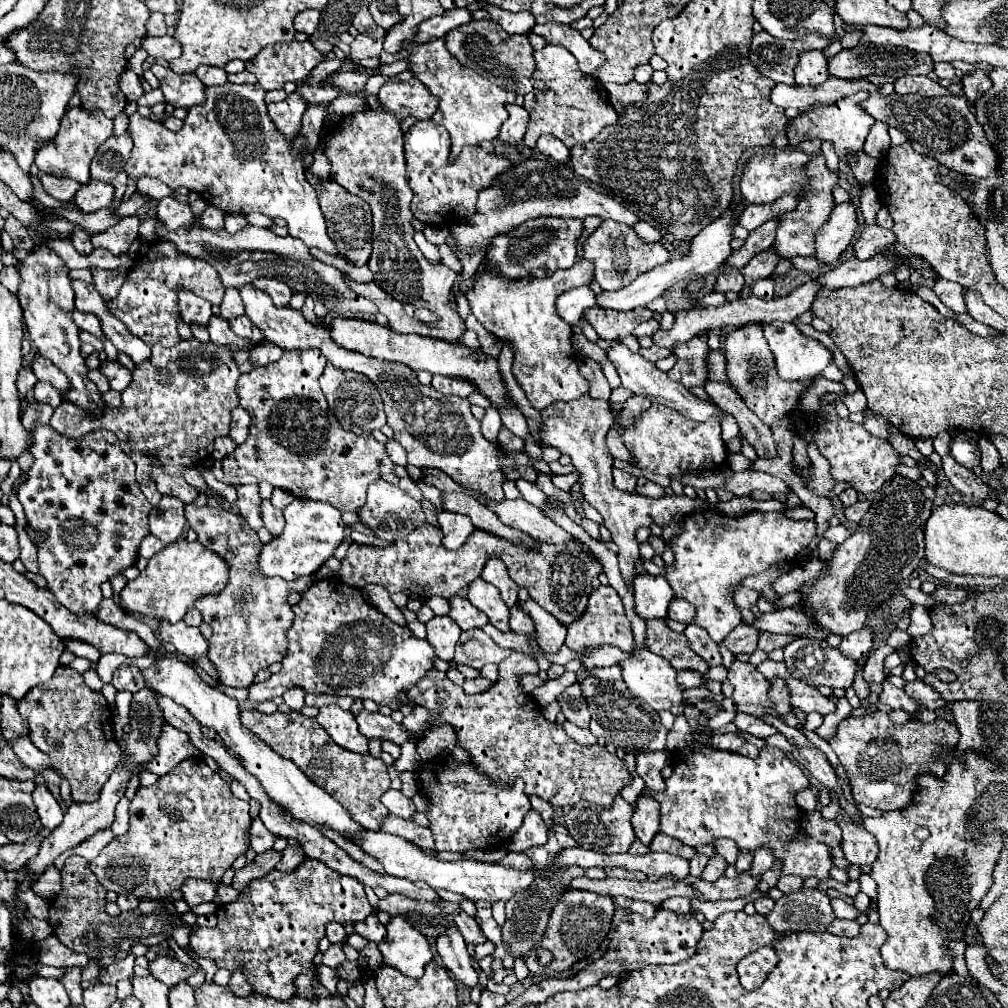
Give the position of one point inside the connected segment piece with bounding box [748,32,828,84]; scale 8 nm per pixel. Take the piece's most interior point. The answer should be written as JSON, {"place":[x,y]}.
{"place":[773,58]}

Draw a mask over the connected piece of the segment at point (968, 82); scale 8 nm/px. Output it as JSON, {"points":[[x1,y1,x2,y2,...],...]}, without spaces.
{"points":[[972,70,964,74,962,86,964,86,964,96,970,98,970,104,974,104,974,100,992,86,992,82,984,70]]}

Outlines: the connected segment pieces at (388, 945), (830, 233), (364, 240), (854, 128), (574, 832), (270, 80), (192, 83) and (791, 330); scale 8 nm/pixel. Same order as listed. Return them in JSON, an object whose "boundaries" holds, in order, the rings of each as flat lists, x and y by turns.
{"boundaries":[[[398,916,390,920,386,930,386,940,378,944,384,964,402,970,402,974,410,978,420,978,424,974,424,966,434,958,428,938]],[[852,202,838,204,828,224,824,224,816,234,816,258,824,264,832,264,840,258,840,254,854,240,858,230,858,214]],[[334,180,322,182,322,186,316,186,320,208,324,212,326,224,328,224,328,234,336,242,338,252,354,262,356,266,362,266,368,262,370,252,372,252,372,212,362,198,350,194,348,190,342,190]],[[866,90,862,92,856,92,856,94,850,94,850,98,842,98,838,100,836,104,832,106,826,106,826,108,818,108,810,114,802,114,794,120,788,122,788,140,792,146,798,146,800,140,804,138,822,138,822,140,830,140,834,142,834,148,836,148,836,154,840,156,840,160,846,160,846,154,856,154,862,150,864,146,864,140,866,140,866,134,870,132,870,126,874,124,874,118,870,118,870,114,866,114,866,110,862,110,862,102,868,98]],[[618,794,612,802,610,808,602,806,590,806,590,802,578,802,566,816,564,824,570,832,570,836,578,842,578,846,586,850,598,850,604,854,614,854,614,852,628,852,630,844,634,842,636,834,632,830,632,806]],[[292,40,288,44,280,42,266,46,254,60,246,62,246,70,258,78,258,84,264,90,276,90,288,80,296,82,306,78,324,59,324,55,309,40]],[[156,62,150,66,150,70,160,80,160,88,166,96,166,102,184,108,204,102,204,84,196,78,196,74,174,74,170,68,164,68]],[[770,322,764,324,764,338,774,354,776,370,782,380,806,380,822,374,822,370,832,362,832,354,814,338,802,334,794,324]]]}

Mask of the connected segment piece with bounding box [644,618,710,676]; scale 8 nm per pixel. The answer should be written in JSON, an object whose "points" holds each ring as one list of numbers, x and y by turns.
{"points":[[654,618,646,622,646,650,664,656,676,670,692,670,698,676,706,676,710,664,702,662,694,650,690,650,686,636,668,628,664,618]]}

